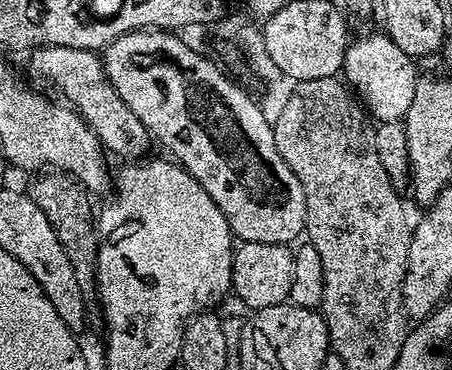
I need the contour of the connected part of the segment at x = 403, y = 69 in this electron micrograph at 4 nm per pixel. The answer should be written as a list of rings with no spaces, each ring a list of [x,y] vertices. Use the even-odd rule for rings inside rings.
[[[385,33],[379,35],[366,35],[349,44],[346,48],[346,56],[342,62],[341,74],[345,82],[359,97],[365,110],[377,122],[395,123],[401,122],[410,109],[419,68],[414,68],[415,60],[408,53],[404,53],[399,45],[393,43]]]

